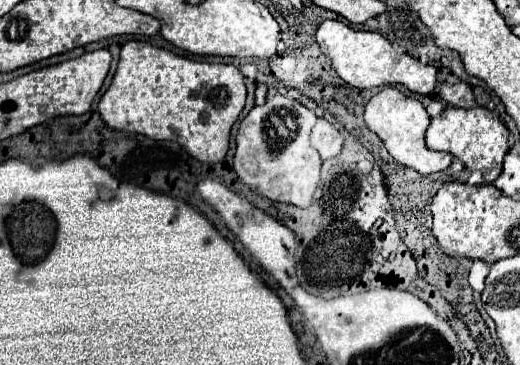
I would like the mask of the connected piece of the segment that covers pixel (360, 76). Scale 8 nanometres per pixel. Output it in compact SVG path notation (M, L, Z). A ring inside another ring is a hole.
M324 21L316 31L316 43L322 53L332 59L336 73L356 89L384 87L384 85L404 85L408 91L418 95L428 95L436 87L436 67L422 65L410 55L396 53L388 39L376 31L354 31L340 21Z

